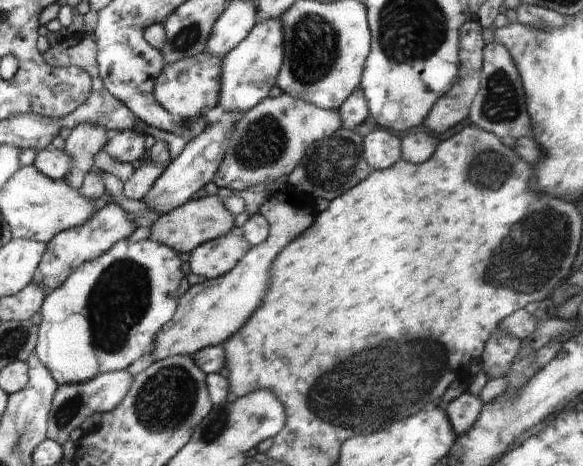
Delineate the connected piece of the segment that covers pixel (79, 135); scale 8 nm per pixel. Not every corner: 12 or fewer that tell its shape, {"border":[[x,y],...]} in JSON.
{"border":[[79,123],[65,140],[73,159],[65,181],[79,189],[94,157],[107,145],[107,131]]}

